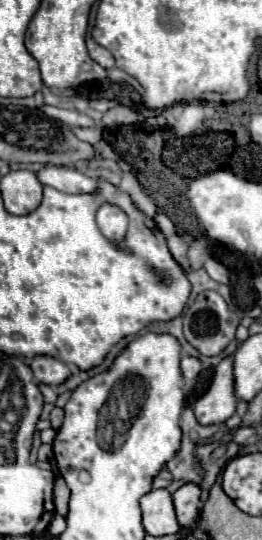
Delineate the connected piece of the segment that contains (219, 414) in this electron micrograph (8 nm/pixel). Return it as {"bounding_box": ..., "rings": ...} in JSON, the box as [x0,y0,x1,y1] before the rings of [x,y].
{"bounding_box":[194,355,236,425],"rings":[[[226,355],[218,367],[210,389],[194,403],[196,419],[202,425],[224,423],[228,417],[236,413],[236,393],[234,393],[234,359]]]}

